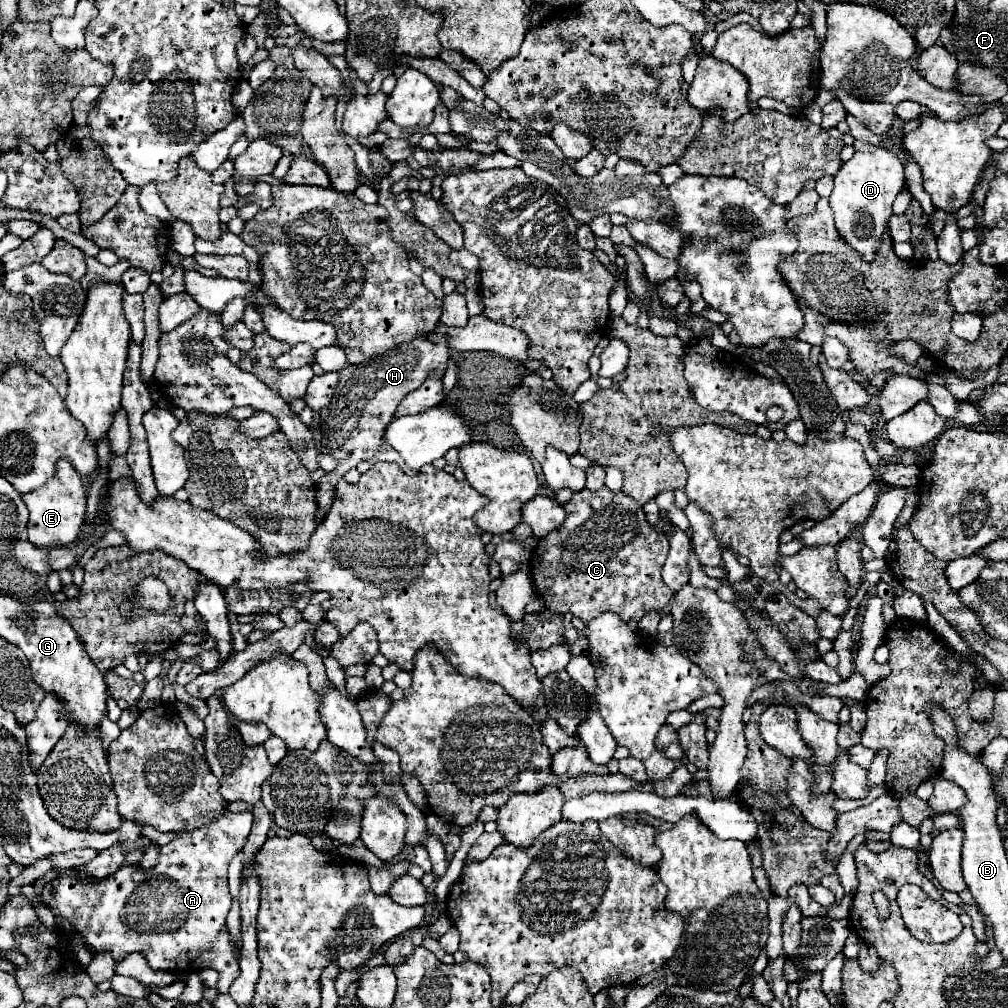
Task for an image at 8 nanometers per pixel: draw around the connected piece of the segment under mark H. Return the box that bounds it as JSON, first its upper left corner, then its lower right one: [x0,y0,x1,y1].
[317,338,449,508]

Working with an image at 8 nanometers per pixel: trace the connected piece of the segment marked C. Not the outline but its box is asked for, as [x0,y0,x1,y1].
[533,488,673,622]

